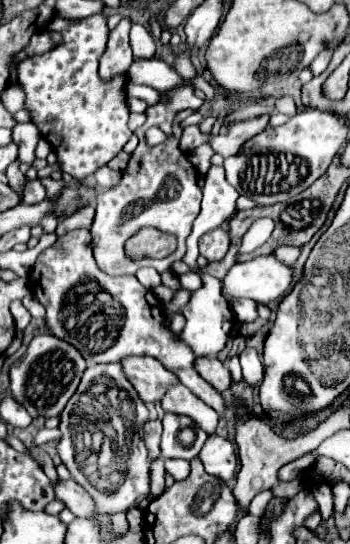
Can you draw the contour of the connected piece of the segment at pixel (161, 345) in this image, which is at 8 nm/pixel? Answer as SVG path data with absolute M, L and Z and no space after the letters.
M73 230L73 232L57 238L57 242L53 246L49 246L45 252L41 252L35 262L35 268L31 270L31 276L29 276L29 290L45 306L47 332L51 332L55 338L65 340L67 344L75 346L87 362L119 362L127 356L153 356L159 362L163 362L165 368L175 372L179 376L179 380L195 396L199 396L203 402L207 402L219 416L225 414L227 404L225 404L223 396L209 382L205 382L199 376L199 372L193 368L195 354L191 352L191 348L187 348L187 344L179 342L177 336L165 326L163 306L159 304L155 294L151 294L135 276L115 276L113 278L109 274L103 274L97 268L93 250L91 250L89 230Z

